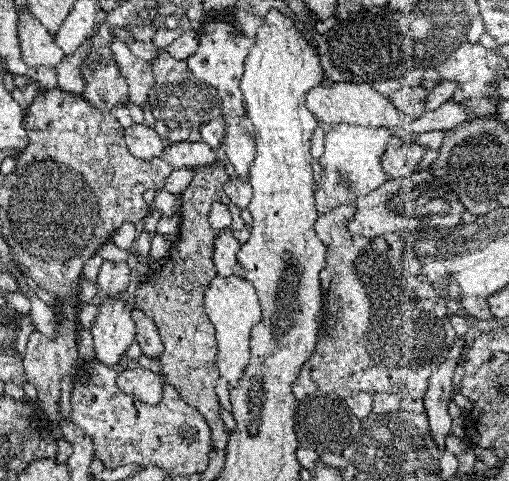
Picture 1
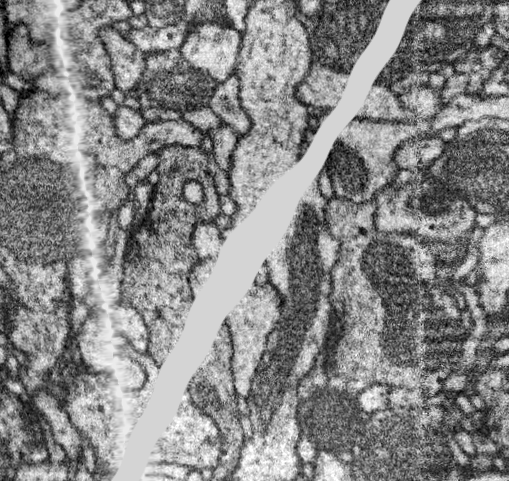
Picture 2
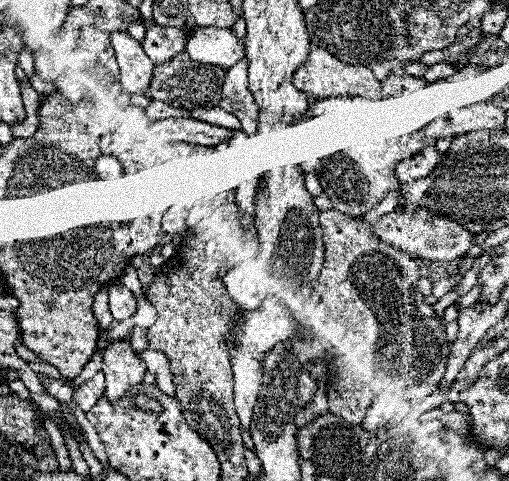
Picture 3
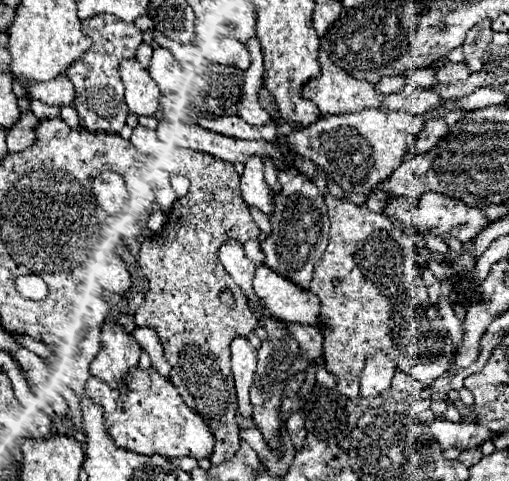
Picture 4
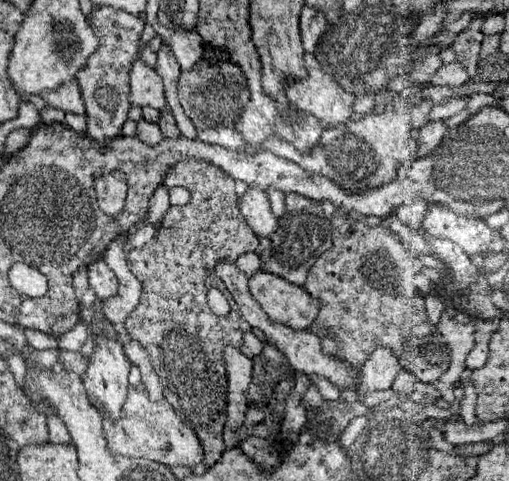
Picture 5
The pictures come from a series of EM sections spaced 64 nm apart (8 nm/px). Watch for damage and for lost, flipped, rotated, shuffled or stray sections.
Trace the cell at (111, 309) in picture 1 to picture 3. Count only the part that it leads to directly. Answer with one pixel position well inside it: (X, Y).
(122, 367)

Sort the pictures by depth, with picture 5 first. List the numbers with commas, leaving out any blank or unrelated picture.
5, 4, 3, 2, 1

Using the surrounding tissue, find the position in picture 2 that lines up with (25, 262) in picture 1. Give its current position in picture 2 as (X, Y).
(10, 261)

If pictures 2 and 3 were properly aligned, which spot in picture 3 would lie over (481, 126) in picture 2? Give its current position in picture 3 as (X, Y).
(472, 142)

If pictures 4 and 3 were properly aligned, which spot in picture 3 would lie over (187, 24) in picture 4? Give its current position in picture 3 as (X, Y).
(183, 5)

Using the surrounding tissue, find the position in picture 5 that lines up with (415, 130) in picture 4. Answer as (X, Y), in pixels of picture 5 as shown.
(410, 139)

